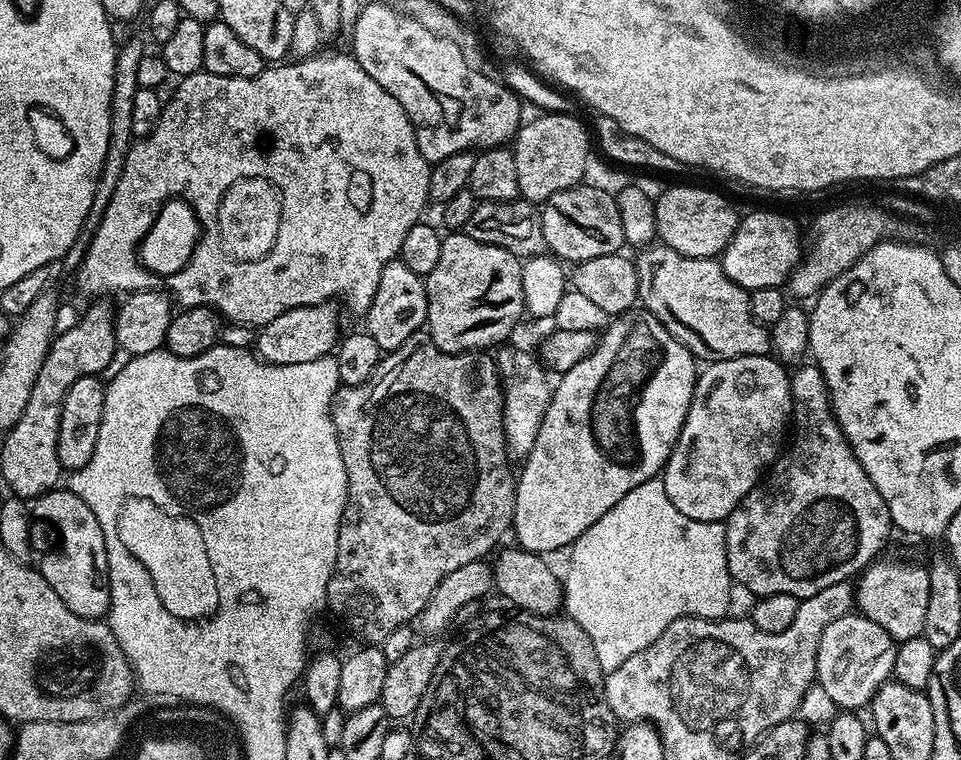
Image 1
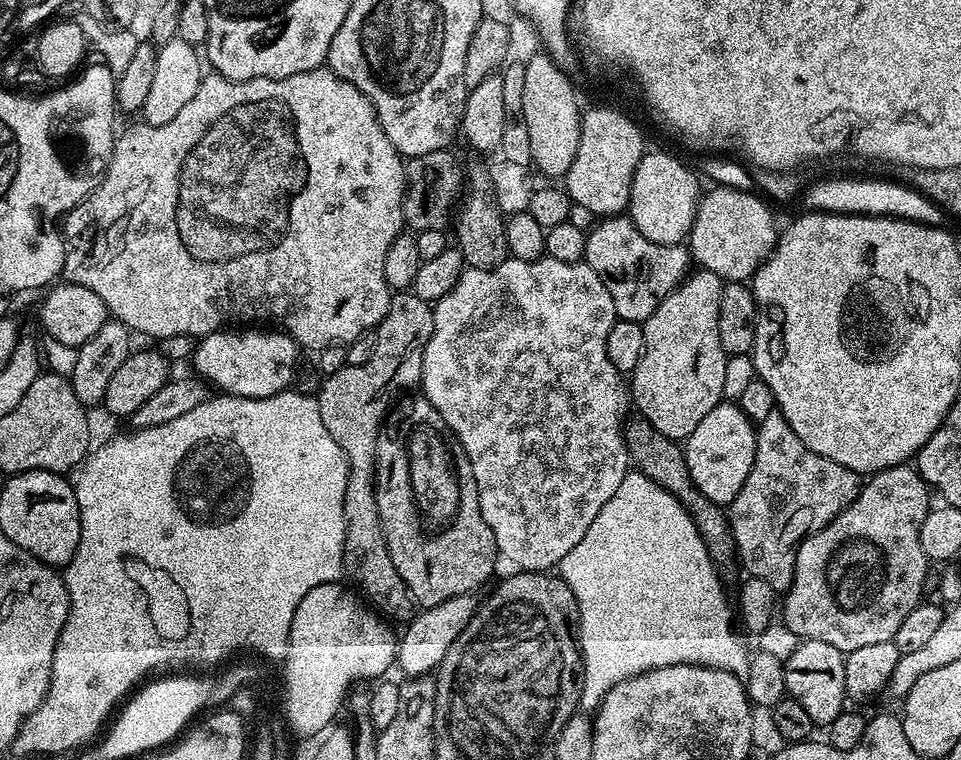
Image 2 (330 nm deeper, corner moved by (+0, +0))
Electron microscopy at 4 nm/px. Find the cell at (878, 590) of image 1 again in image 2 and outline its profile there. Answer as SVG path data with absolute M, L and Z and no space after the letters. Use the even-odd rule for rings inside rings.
M899 464L893 468L887 468L881 472L873 472L863 481L862 487L858 495L854 498L854 502L850 502L850 506L846 506L846 510L842 510L832 521L822 530L812 533L796 549L796 565L794 566L794 578L792 585L788 591L782 596L782 622L790 630L794 630L794 634L800 640L817 640L818 642L830 642L830 646L834 646L840 652L845 654L860 649L861 646L871 646L877 642L890 642L895 640L898 634L898 626L902 626L902 621L906 619L906 614L910 614L910 610L914 610L914 606L918 606L922 602L920 596L924 592L924 583L928 580L928 567L930 567L929 558L923 553L922 545L919 541L919 531L922 528L923 519L926 518L930 503L928 503L928 495L930 489L916 471L915 467L908 464Z

